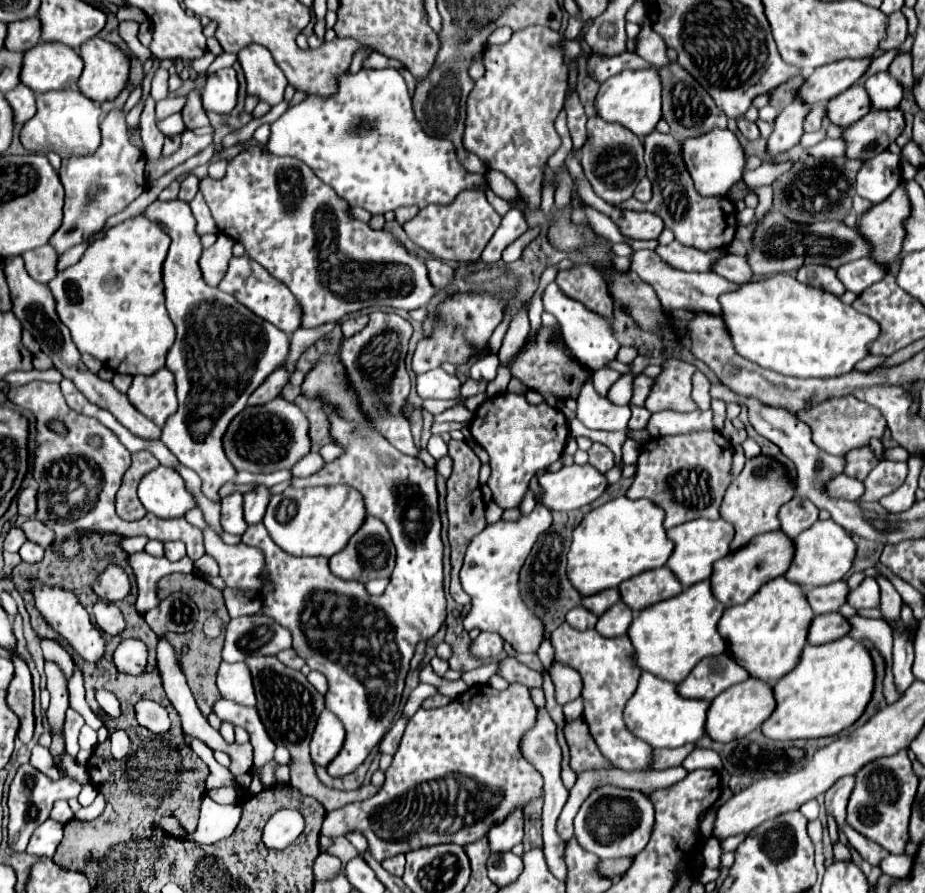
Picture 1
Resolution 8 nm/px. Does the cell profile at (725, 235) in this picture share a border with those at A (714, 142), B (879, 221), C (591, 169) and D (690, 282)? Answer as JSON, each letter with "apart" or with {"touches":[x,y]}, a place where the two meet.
{"A":{"touches":[692,178]},"B":"apart","C":{"touches":[643,157]},"D":"apart"}

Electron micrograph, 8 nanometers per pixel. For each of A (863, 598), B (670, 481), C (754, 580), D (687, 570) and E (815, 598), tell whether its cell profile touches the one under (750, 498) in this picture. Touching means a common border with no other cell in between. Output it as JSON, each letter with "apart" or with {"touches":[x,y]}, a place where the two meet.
{"A":"apart","B":{"touches":[723,497]},"C":{"touches":[755,537]},"D":{"touches":[734,530]},"E":"apart"}

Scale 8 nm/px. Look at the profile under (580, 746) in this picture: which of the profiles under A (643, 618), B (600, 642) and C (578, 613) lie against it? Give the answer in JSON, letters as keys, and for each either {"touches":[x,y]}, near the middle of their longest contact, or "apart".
{"A":"apart","B":{"touches":[595,742]},"C":"apart"}

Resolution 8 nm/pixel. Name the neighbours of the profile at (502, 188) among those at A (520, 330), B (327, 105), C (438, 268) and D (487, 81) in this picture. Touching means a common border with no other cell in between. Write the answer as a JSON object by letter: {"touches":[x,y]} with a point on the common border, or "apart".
{"A":"apart","B":{"touches":[486,180]},"C":"apart","D":{"touches":[509,178]}}

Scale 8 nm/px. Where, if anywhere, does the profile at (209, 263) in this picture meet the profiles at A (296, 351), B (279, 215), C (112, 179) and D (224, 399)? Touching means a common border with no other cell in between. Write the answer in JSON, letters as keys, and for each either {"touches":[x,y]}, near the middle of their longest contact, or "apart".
{"A":"apart","B":{"touches":[228,236]},"C":"apart","D":{"touches":[201,272]}}

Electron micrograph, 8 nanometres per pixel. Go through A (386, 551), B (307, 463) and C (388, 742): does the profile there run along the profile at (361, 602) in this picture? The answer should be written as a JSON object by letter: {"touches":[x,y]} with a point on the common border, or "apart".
{"A":{"touches":[390,537]},"B":{"touches":[311,474]},"C":{"touches":[384,734]}}

